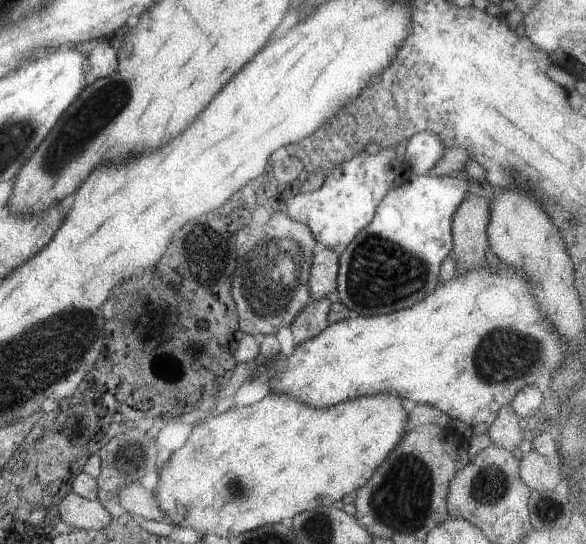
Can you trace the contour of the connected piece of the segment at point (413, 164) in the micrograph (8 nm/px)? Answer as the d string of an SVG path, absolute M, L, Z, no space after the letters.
M428 131L413 134L407 141L403 161L411 170L411 176L424 175L442 156L446 144Z

